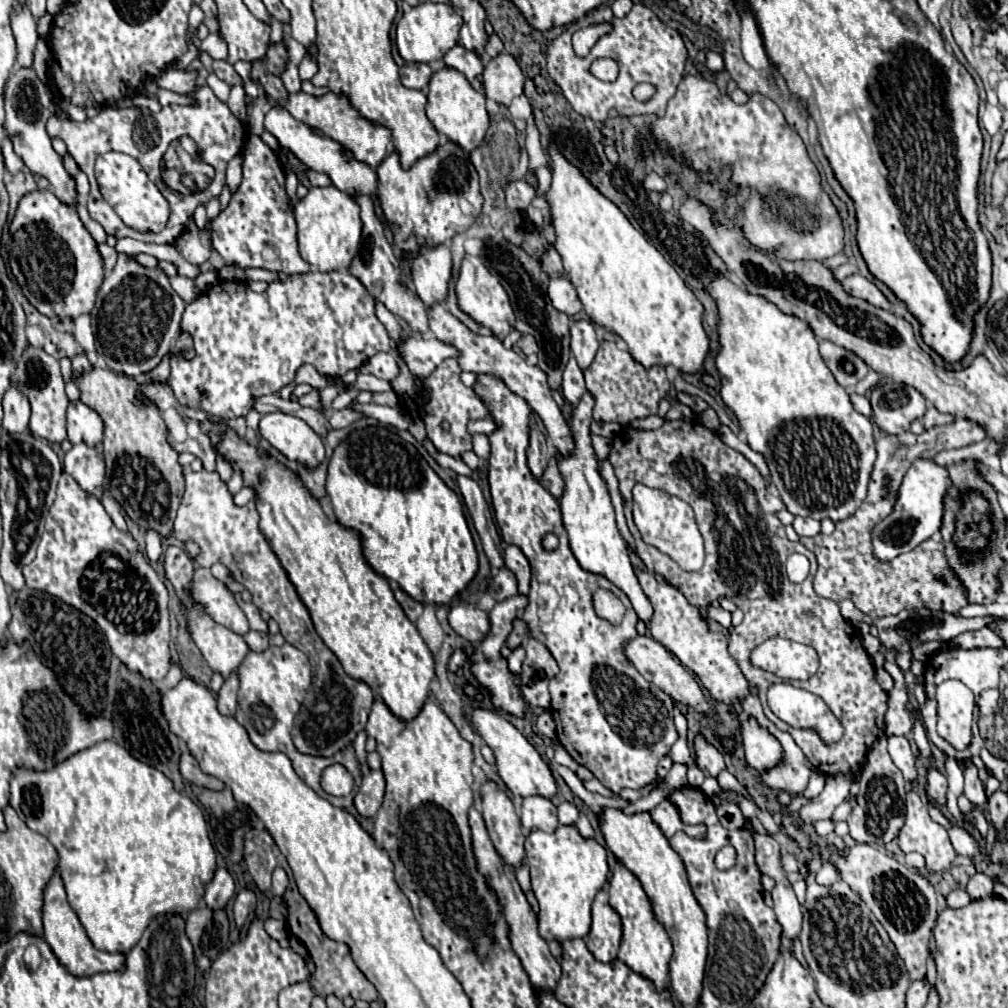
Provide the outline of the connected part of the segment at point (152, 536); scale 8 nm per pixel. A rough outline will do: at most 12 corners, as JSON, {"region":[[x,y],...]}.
{"region":[[146,532],[146,554],[154,562],[162,556],[162,538]]}

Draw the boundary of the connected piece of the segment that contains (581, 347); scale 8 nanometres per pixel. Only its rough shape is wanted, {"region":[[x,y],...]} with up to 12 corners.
{"region":[[590,320],[570,326],[572,354],[584,370],[592,364],[598,340]]}

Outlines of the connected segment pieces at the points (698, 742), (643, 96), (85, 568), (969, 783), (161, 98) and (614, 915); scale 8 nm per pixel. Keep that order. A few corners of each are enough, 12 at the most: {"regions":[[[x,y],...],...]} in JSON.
{"regions":[[[702,734],[694,738],[696,764],[706,776],[724,770],[724,756]],[[638,84],[632,94],[636,100],[650,100],[656,88],[652,84]],[[66,472],[26,586],[98,622],[128,670],[170,668],[168,592]],[[976,766],[964,768],[964,794],[974,804],[984,804],[982,782]],[[159,89],[157,99],[161,106],[170,104],[192,105],[190,96]],[[606,890],[592,904],[584,940],[596,960],[616,960],[622,922]]]}

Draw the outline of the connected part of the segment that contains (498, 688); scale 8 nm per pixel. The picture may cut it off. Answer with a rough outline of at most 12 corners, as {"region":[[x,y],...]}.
{"region":[[522,594],[490,610],[470,672],[496,710],[524,718],[520,674],[500,654]]}

